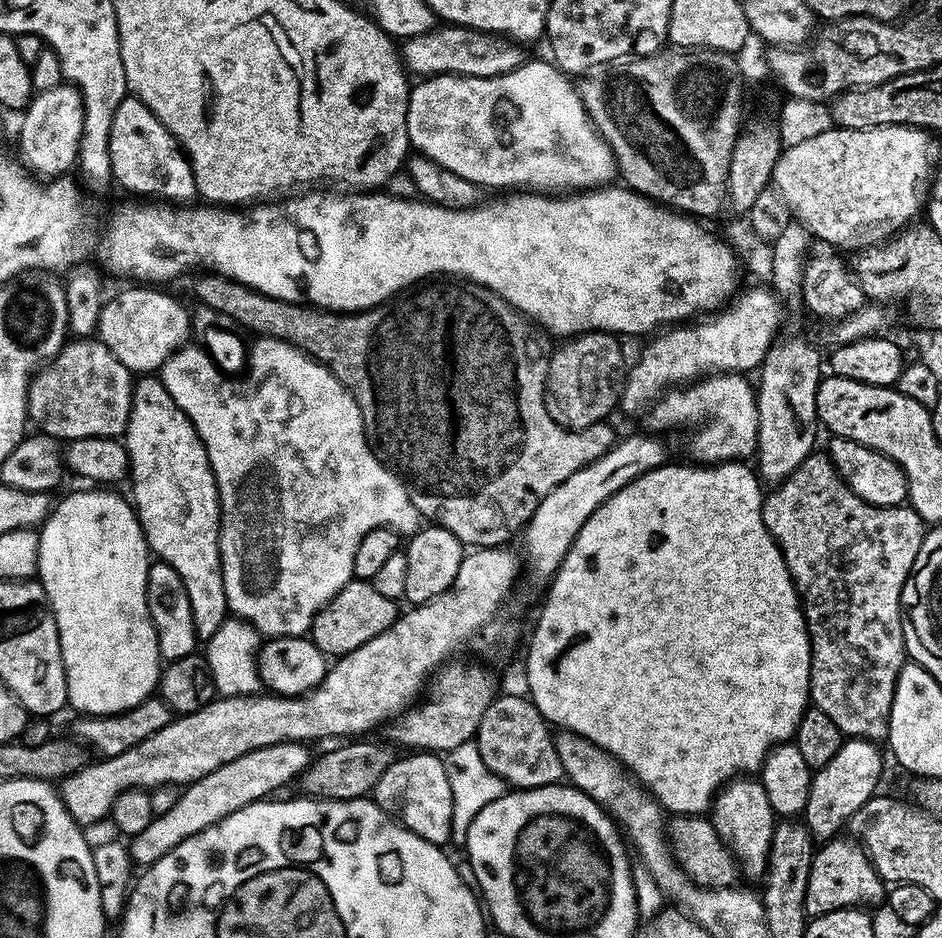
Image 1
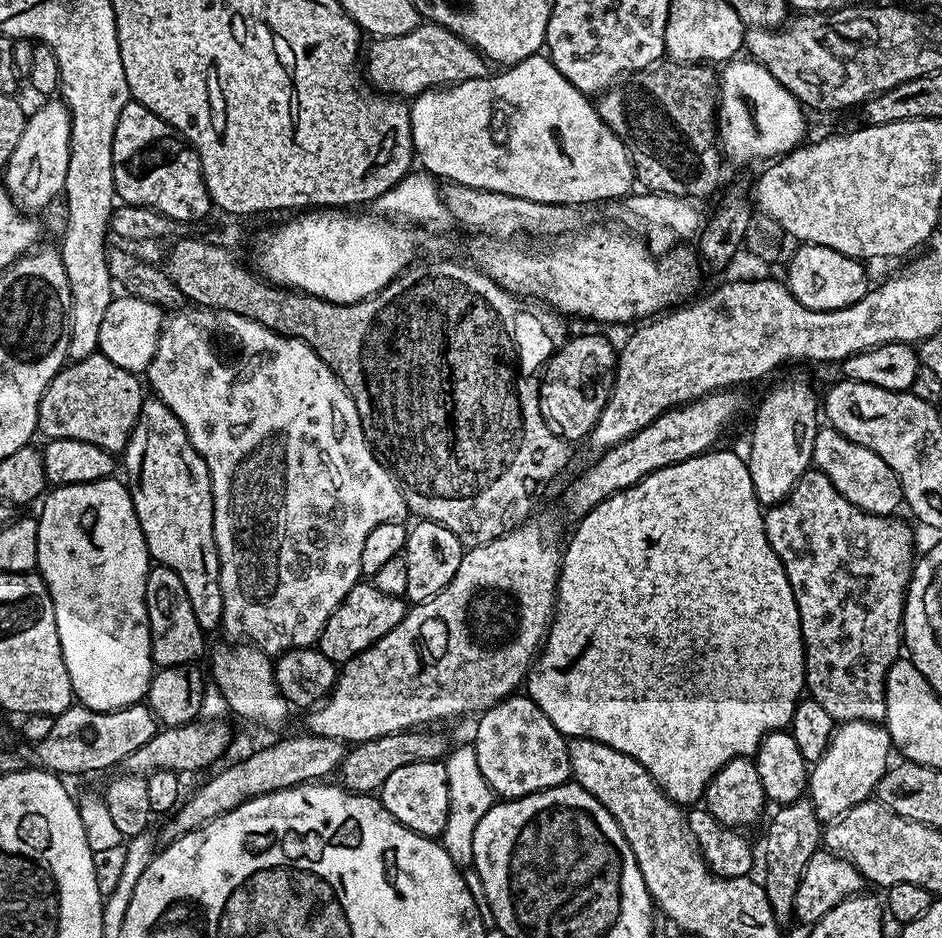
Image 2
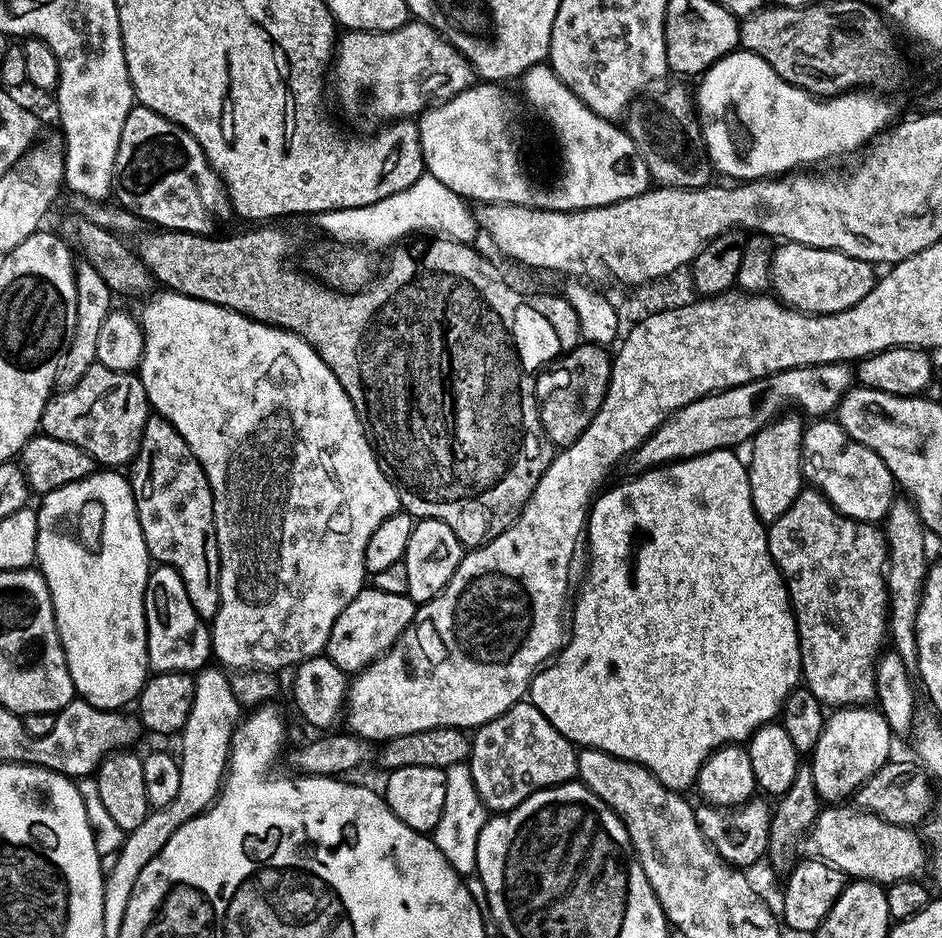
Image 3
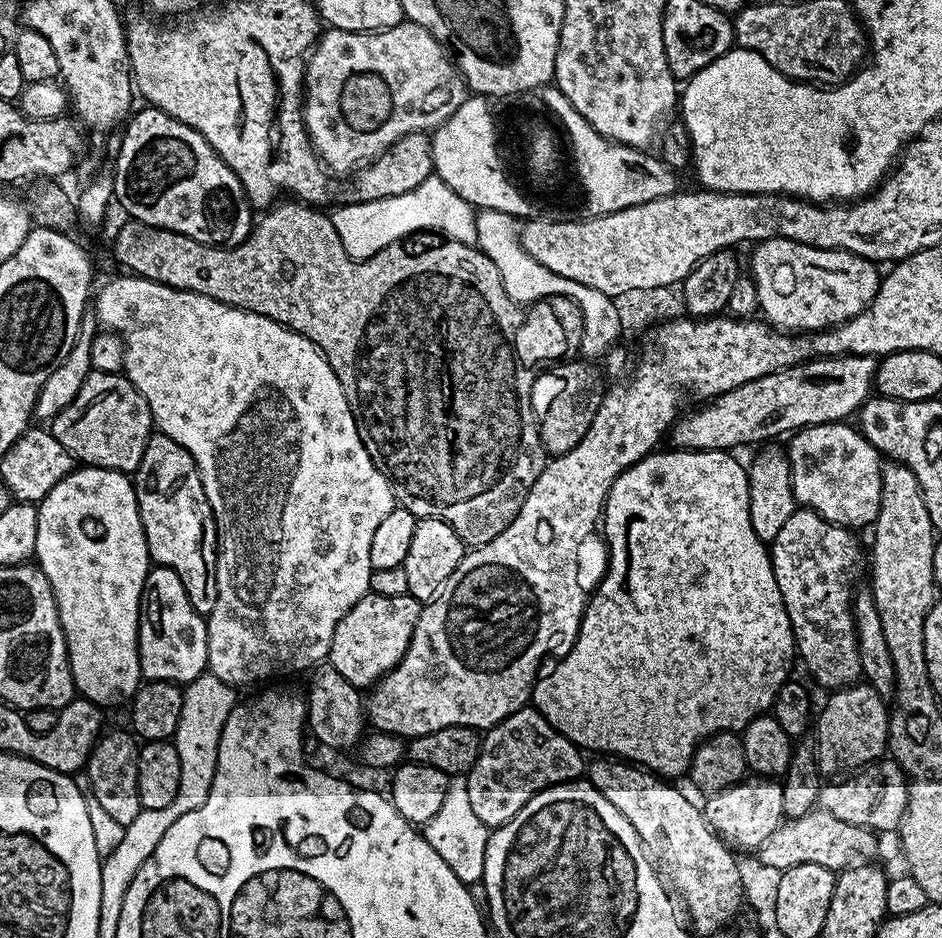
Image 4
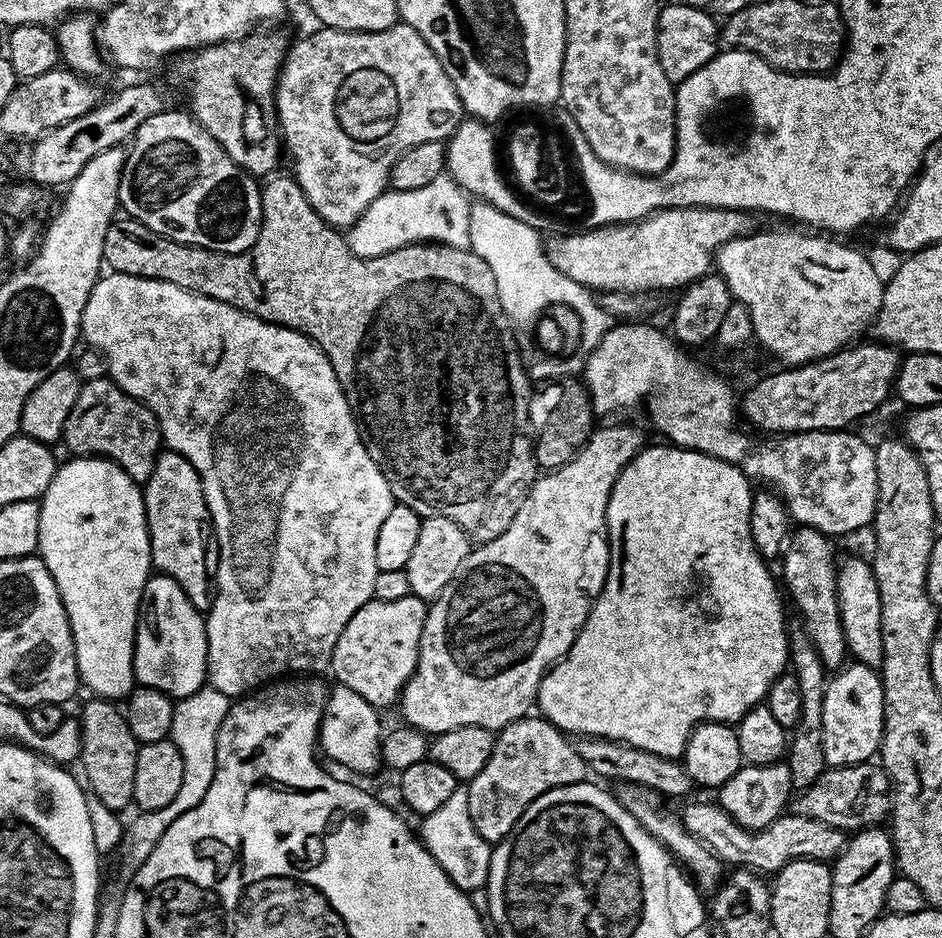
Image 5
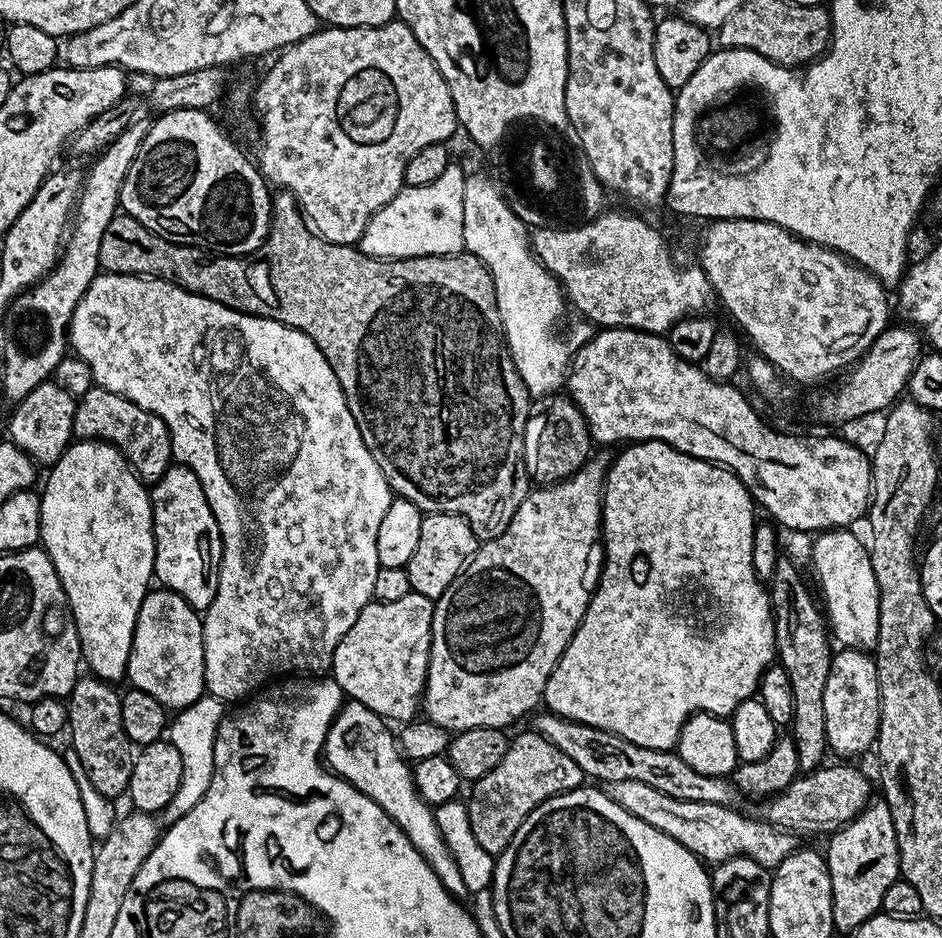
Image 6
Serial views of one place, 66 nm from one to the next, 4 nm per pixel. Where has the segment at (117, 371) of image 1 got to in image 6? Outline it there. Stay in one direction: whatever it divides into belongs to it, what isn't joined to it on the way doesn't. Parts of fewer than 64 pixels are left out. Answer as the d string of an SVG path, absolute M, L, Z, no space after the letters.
M99 386L90 387L79 397L72 434L76 440L102 440L106 444L113 444L124 455L124 460L136 477L148 486L156 484L174 463L172 439L166 422L162 422L162 418L153 412L142 410L125 396Z

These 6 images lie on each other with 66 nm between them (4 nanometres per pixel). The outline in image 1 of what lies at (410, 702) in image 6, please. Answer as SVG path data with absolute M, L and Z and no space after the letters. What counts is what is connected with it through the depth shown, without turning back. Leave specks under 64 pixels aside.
M353 578L332 601L314 618L310 639L319 652L329 658L339 658L358 650L370 638L382 634L396 621L398 615L397 601L378 594L371 582Z

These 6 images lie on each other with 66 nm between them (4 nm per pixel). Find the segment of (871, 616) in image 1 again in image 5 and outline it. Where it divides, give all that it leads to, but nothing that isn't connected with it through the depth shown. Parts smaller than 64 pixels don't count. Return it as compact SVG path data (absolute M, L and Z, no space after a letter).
M797 527L791 533L782 552L782 584L786 592L788 587L788 592L792 595L805 626L808 627L806 635L815 646L818 658L824 663L825 669L839 670L845 667L849 651L844 637L844 627L840 621L840 603L836 597L838 559L836 560L836 548L832 544L835 543L817 528Z

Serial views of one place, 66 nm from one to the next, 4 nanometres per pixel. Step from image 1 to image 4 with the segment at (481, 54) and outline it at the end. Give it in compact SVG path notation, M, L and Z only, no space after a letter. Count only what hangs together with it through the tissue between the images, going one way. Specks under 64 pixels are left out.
M411 22L380 32L351 32L329 27L317 39L306 60L302 101L304 129L321 165L329 173L355 173L361 166L377 160L406 134L428 134L445 124L464 99L464 78L445 45L436 40L430 30Z

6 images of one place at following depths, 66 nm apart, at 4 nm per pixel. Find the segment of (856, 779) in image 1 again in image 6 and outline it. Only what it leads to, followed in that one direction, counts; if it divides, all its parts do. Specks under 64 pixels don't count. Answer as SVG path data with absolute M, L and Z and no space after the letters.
M841 647L833 655L830 678L826 678L826 691L822 698L826 713L826 738L829 749L840 758L856 758L876 743L880 729L880 695L878 670L875 659L857 648Z

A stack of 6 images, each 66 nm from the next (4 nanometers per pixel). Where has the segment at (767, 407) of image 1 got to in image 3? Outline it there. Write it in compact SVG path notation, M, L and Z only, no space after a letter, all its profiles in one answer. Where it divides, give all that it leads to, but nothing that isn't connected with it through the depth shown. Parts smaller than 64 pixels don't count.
M786 414L764 427L750 442L750 458L748 457L746 467L751 504L756 516L763 523L769 524L777 520L803 491L804 479L800 466L801 442L804 440L805 427L799 415Z

